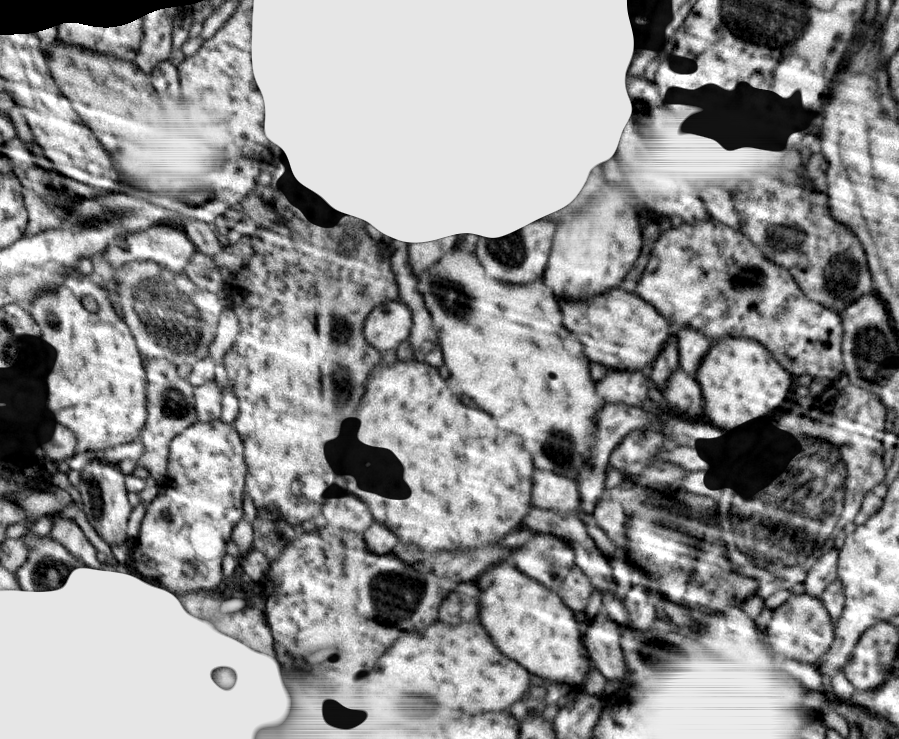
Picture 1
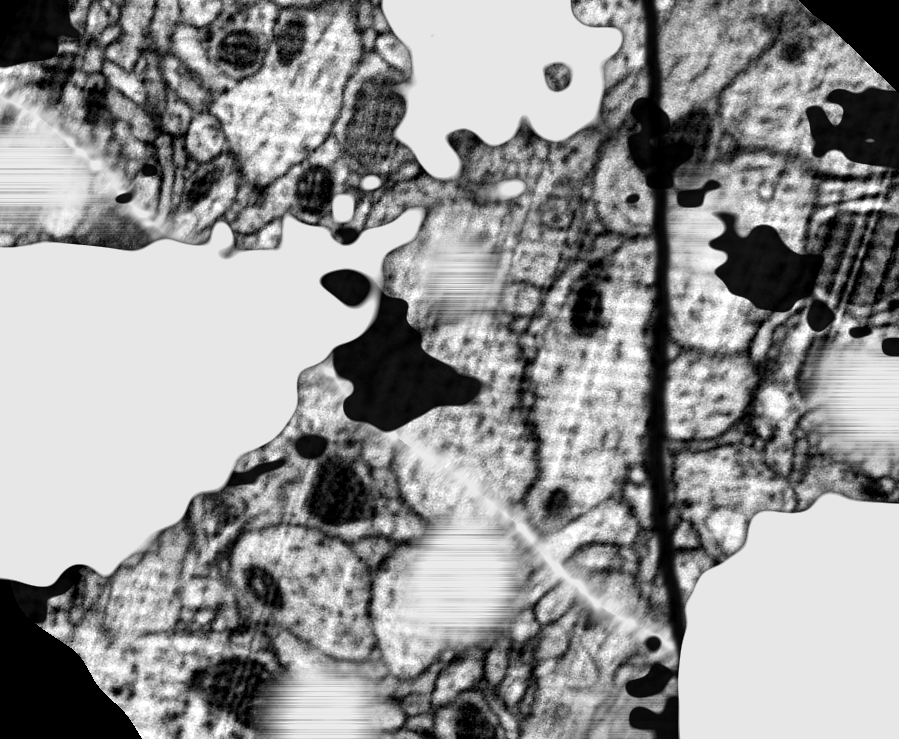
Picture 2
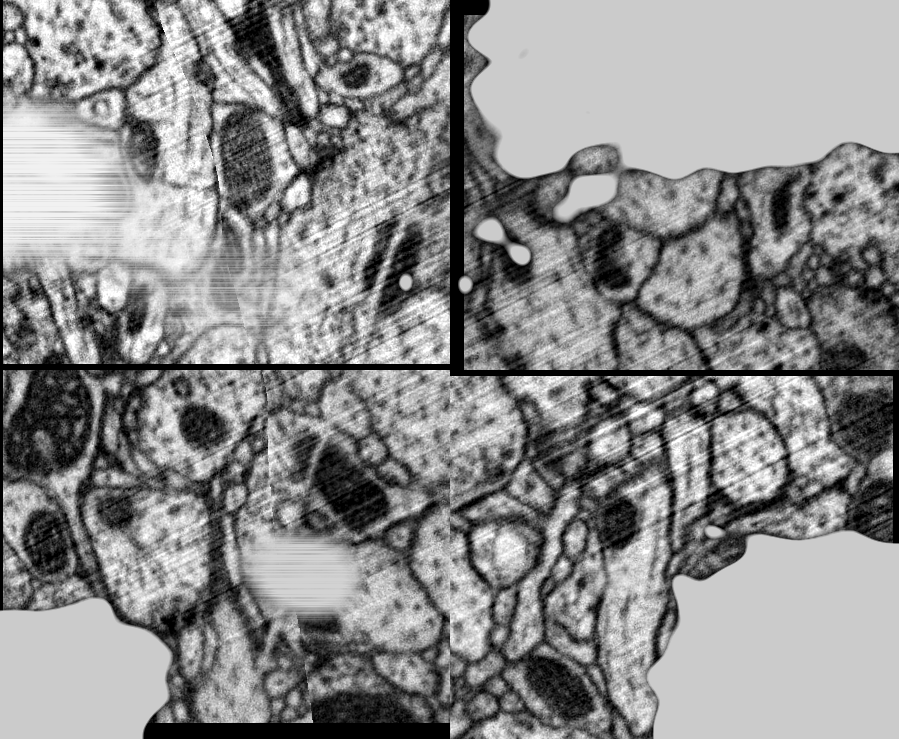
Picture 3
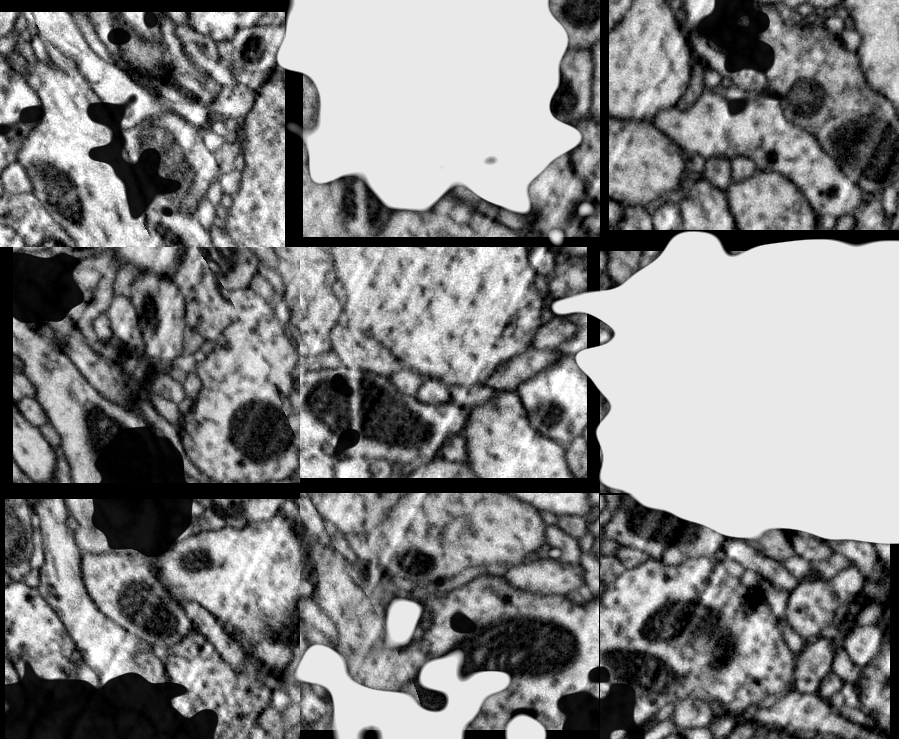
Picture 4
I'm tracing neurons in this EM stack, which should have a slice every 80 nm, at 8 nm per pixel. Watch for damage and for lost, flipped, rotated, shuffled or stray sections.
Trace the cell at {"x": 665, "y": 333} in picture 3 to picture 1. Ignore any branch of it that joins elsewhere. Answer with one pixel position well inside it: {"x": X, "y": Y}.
{"x": 621, "y": 329}

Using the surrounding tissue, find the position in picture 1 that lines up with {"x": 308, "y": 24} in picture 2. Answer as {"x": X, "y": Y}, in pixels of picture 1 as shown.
{"x": 44, "y": 289}

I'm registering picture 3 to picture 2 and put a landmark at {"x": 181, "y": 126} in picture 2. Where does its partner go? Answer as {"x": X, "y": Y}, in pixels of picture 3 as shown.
{"x": 85, "y": 284}

